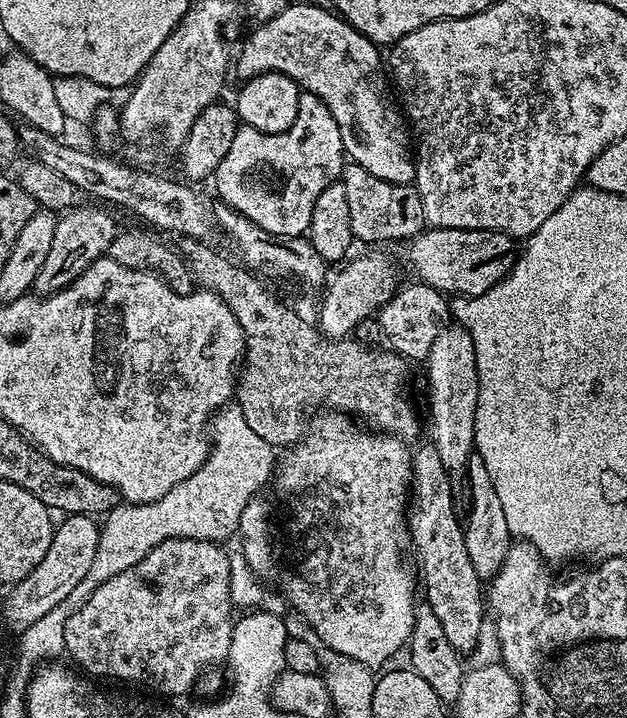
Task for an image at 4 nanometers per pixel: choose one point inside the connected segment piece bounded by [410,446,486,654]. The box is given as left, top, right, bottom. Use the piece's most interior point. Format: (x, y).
(454, 590)

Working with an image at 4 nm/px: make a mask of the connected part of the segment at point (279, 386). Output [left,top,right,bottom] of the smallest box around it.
[178,236,419,450]

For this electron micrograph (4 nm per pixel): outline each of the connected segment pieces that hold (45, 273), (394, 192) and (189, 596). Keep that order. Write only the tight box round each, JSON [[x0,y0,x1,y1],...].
[[34,206,118,296],[342,163,425,244],[64,538,234,696]]

